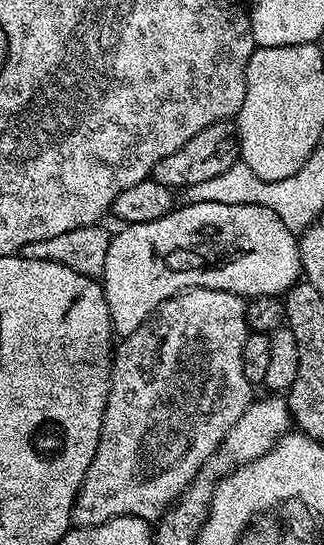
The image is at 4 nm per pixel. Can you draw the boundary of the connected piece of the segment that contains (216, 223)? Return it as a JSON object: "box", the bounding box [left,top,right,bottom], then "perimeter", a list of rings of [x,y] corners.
{"box":[101,201,301,337],"perimeter":[[[217,201],[187,203],[176,206],[175,210],[157,221],[133,223],[119,230],[123,231],[116,235],[114,232],[107,244],[101,276],[105,301],[109,305],[111,330],[119,337],[132,335],[164,301],[192,287],[228,291],[244,297],[282,296],[301,279],[296,232],[290,231],[273,209],[265,209],[261,205],[221,205]]]}

